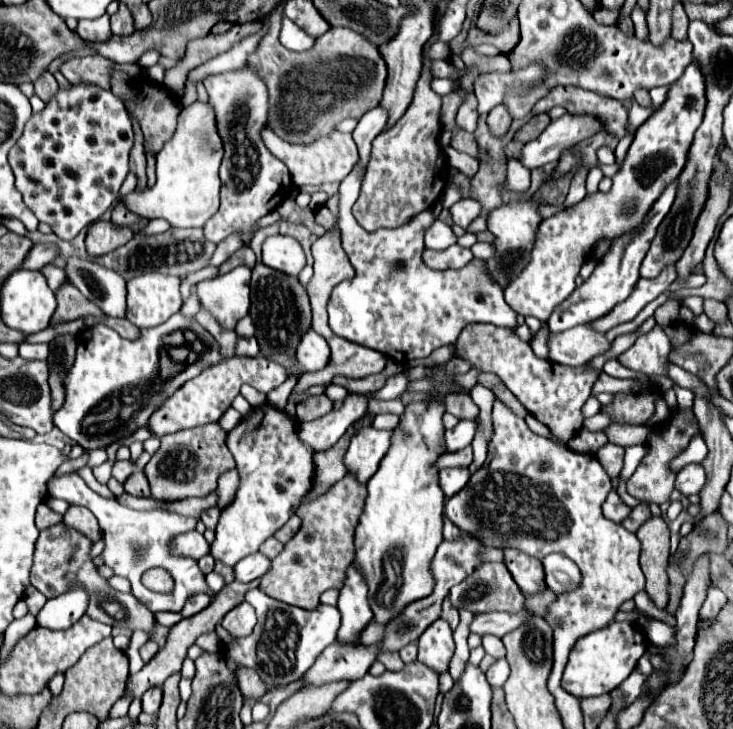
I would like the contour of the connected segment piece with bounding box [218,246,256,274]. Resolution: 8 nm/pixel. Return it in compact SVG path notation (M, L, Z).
M242 246L242 248L238 248L218 270L218 274L226 274L226 272L230 272L232 268L236 268L238 264L246 264L246 266L254 266L254 262L256 262L256 258L254 258L254 252L250 250L250 248L246 248L246 246Z

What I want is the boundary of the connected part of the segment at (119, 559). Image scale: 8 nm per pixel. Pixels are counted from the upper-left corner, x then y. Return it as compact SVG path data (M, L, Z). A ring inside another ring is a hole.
M74 472L68 476L54 476L48 482L48 492L52 498L60 498L66 500L70 506L84 506L88 508L102 530L102 540L104 540L104 550L102 550L102 560L106 566L110 566L114 570L116 576L124 576L130 580L132 584L132 594L152 612L160 612L160 610L170 610L170 612L180 612L186 598L198 592L206 592L206 582L204 582L204 574L200 572L196 560L192 558L176 558L168 552L168 542L172 536L180 534L180 532L188 532L196 528L198 518L192 516L182 516L178 512L172 512L168 508L154 508L154 510L132 510L122 506L116 498L102 498L100 494L92 492L80 476L76 476ZM150 568L164 568L172 574L174 578L174 590L168 594L160 594L160 592L152 592L146 590L146 586L142 584L142 574Z

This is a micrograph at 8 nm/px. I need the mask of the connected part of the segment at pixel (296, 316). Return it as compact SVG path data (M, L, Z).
M256 264L252 272L252 288L250 288L250 314L256 326L256 340L260 344L262 356L272 356L280 364L288 364L290 354L296 352L296 344L302 334L310 328L310 302L302 284L288 274L272 270L264 264Z

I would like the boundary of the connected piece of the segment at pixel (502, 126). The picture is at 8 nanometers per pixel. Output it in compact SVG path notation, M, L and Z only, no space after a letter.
M500 104L498 108L494 108L488 114L488 126L490 126L492 134L496 134L496 136L504 134L510 128L510 122L512 122L512 116L510 116L510 112L506 112L504 104Z

